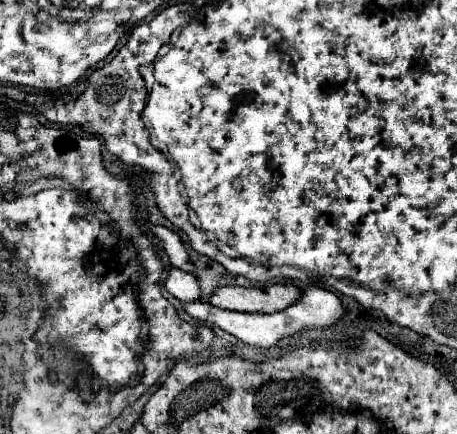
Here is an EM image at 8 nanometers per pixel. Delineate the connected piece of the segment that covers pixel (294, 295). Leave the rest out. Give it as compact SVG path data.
M276 283L264 289L224 285L216 287L210 295L210 303L220 309L246 311L246 313L274 313L292 305L300 297L300 289L294 285Z

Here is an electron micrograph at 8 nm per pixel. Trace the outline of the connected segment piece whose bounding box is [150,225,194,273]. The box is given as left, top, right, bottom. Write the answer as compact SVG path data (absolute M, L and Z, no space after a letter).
M152 225L150 231L160 241L162 249L166 251L166 255L168 255L168 259L170 259L170 263L174 267L178 267L182 271L188 271L188 273L194 273L194 265L188 259L188 251L184 249L180 237L174 231L170 231L166 227L160 227L160 225Z

